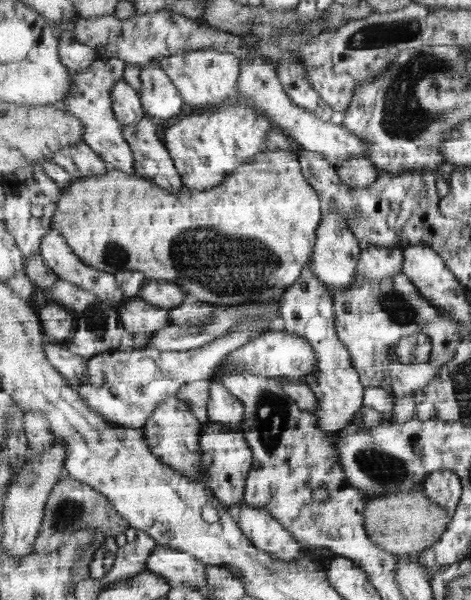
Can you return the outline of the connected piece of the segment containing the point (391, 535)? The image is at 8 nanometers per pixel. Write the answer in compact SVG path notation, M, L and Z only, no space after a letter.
M420 485L406 493L381 496L367 501L364 517L365 530L377 546L394 555L407 555L419 554L439 542L441 535L448 529L454 513L433 502L426 495L423 485Z

